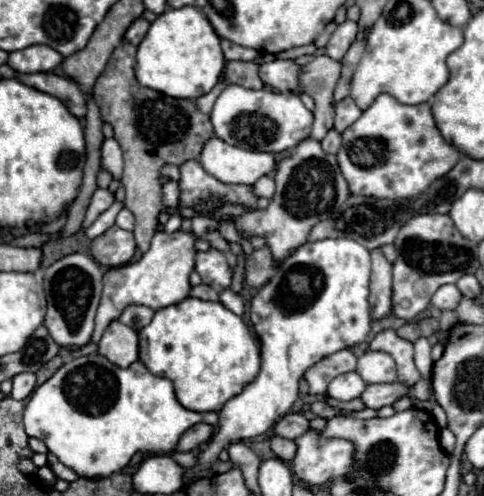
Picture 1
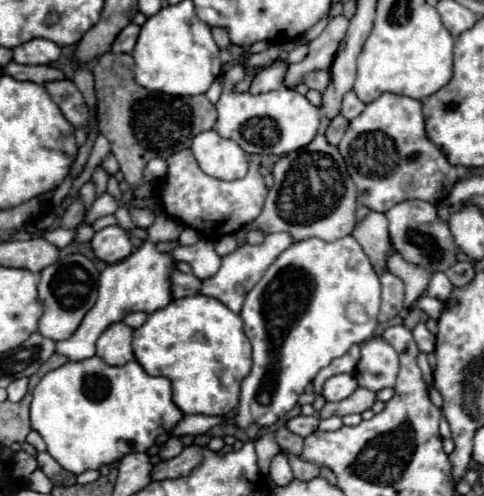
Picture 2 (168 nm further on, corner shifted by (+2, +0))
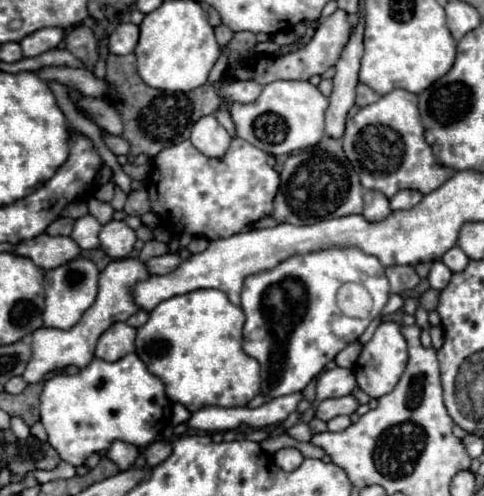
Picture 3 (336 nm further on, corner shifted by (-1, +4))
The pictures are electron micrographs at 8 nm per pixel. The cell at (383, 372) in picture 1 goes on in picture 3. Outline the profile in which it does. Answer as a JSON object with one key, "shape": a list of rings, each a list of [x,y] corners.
{"shape":[[[383,321],[375,329],[371,341],[367,341],[363,345],[357,365],[353,367],[353,373],[357,377],[359,389],[363,389],[369,397],[381,397],[381,395],[387,395],[387,391],[393,391],[395,383],[399,381],[401,373],[405,371],[405,365],[407,365],[407,343],[401,333],[401,325],[393,323],[393,321]]]}

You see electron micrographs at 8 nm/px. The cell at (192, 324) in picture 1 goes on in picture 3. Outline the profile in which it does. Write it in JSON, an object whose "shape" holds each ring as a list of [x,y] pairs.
{"shape":[[[197,289],[185,295],[175,295],[163,303],[159,303],[151,313],[149,321],[137,329],[135,349],[139,359],[143,359],[145,367],[163,379],[167,387],[167,397],[171,403],[181,403],[191,413],[201,409],[203,405],[217,407],[245,407],[255,395],[259,395],[259,363],[251,359],[241,343],[243,343],[243,311],[233,305],[227,295],[219,289]]]}

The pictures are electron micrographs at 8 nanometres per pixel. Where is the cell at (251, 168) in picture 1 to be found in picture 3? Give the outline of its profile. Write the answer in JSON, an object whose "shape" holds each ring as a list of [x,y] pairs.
{"shape":[[[205,115],[195,121],[189,139],[207,157],[223,157],[231,143],[231,135],[219,125],[215,115]]]}

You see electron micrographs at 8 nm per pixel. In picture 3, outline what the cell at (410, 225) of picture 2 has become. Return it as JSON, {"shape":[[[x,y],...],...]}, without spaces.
{"shape":[[[403,189],[397,191],[391,197],[391,209],[399,211],[399,209],[411,209],[411,203],[419,203],[423,199],[423,195],[419,191],[411,191],[411,189]]]}

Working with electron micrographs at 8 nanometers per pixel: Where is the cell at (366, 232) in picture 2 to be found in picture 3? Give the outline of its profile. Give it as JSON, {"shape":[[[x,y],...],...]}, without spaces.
{"shape":[[[365,189],[363,199],[365,199],[363,215],[365,215],[367,221],[381,221],[381,219],[385,219],[391,213],[389,199],[381,191],[367,191]]]}

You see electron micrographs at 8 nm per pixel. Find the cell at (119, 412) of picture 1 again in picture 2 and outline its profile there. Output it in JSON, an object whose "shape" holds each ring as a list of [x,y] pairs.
{"shape":[[[100,357],[68,361],[66,365],[46,373],[32,391],[30,403],[32,429],[40,433],[48,445],[48,453],[74,475],[116,463],[128,453],[148,451],[154,439],[160,433],[170,433],[182,421],[182,417],[184,413],[172,401],[170,379],[148,375],[136,361],[128,361],[122,367],[110,367]]]}

